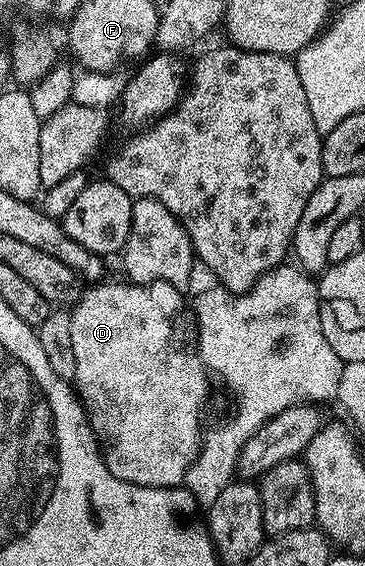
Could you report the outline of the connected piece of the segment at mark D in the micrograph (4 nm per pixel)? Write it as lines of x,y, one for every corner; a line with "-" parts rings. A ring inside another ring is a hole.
103,280
91,285
78,299
73,309
69,311
70,323
72,324
72,352
76,355
76,372
74,373
73,385
76,387
78,400
86,410
86,419
90,421
90,427
97,437
102,457
106,459
108,464
108,472
112,472
112,476
137,486
164,486
167,488
182,486
185,483
188,468
198,458
198,451
202,449
204,437
202,409
205,408
206,397
210,394
211,379
208,377
208,371
202,365
202,360
197,353
191,347
189,350
178,339
178,334
174,331
169,316
158,307
157,300
149,294
151,291
147,287
135,286
126,280
121,280
122,282
110,281

